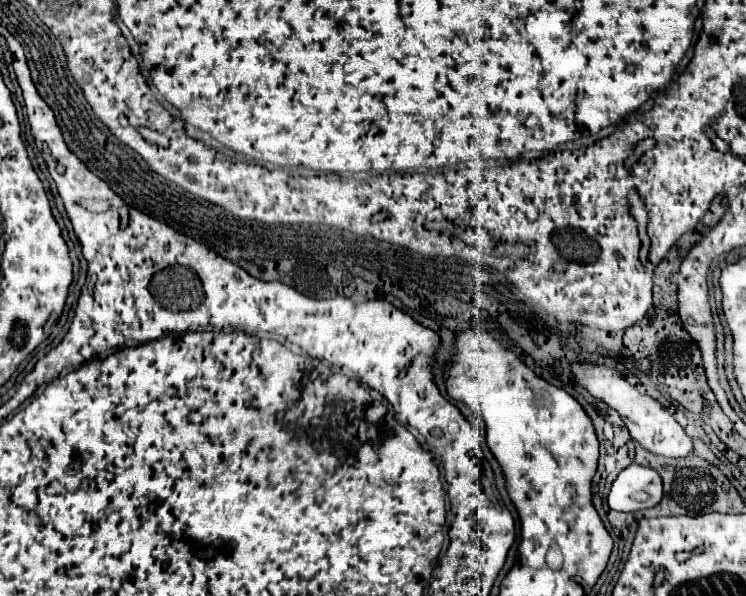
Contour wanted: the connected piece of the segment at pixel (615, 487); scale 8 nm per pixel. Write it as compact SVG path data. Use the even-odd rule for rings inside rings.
M628 465L612 483L608 505L614 511L642 511L658 505L662 499L660 475L644 465Z

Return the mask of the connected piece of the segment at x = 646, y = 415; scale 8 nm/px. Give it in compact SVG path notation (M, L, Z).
M574 365L572 371L582 387L586 387L596 399L604 401L608 407L616 409L622 415L632 439L638 441L644 449L662 457L686 457L688 453L692 453L692 439L684 433L676 419L656 399L640 395L618 371L598 365Z

